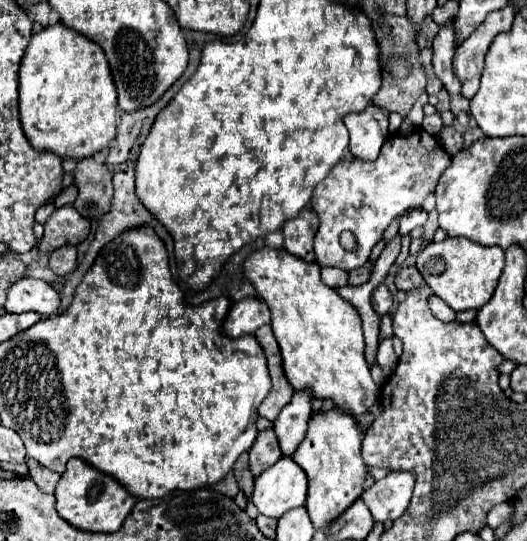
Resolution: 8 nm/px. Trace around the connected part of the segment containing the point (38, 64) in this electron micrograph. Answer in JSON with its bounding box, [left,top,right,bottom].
[18,24,117,160]

